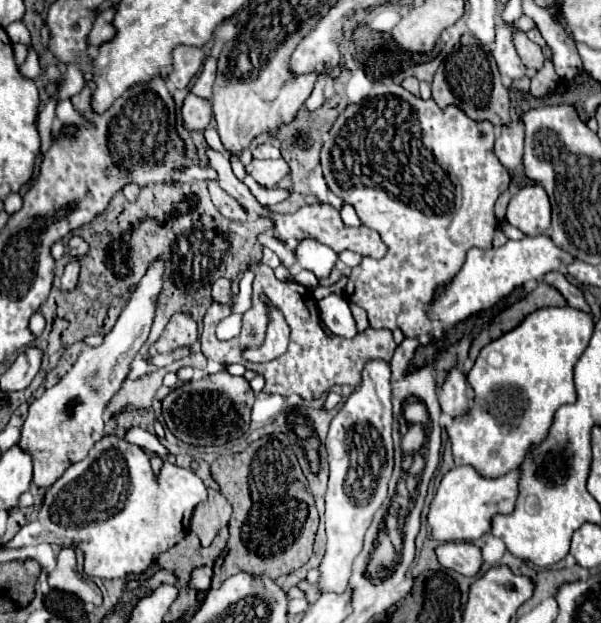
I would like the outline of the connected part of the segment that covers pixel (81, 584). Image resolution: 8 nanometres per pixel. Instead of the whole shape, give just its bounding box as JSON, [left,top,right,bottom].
[49,549,103,605]

